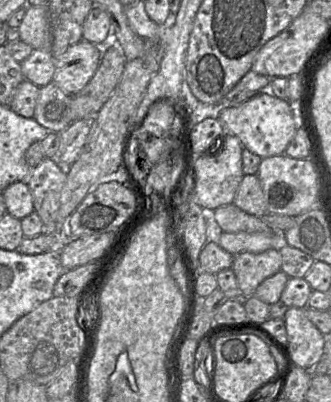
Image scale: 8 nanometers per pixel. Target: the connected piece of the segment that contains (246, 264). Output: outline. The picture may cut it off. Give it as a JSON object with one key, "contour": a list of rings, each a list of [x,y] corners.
{"contour":[[[278,248],[262,253],[243,252],[234,255],[232,269],[239,291],[246,297],[252,297],[265,279],[281,270],[281,265],[282,257]]]}

